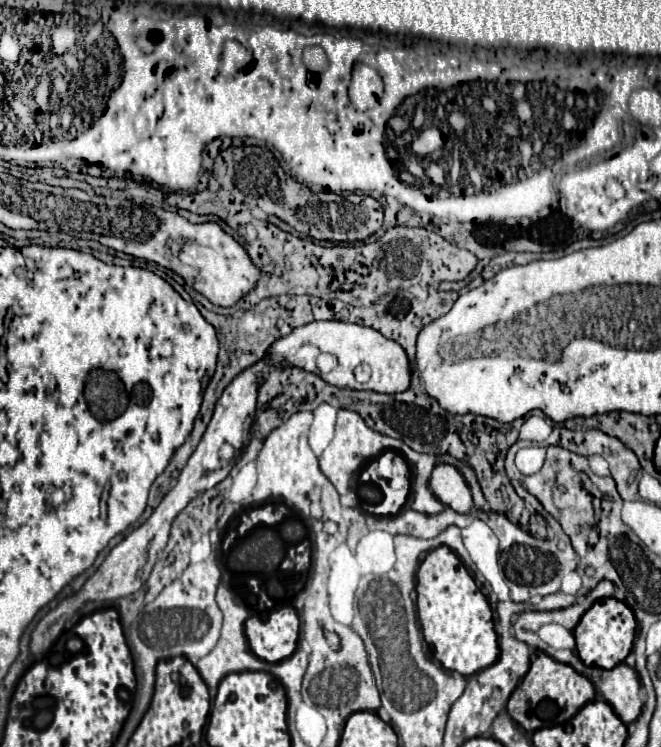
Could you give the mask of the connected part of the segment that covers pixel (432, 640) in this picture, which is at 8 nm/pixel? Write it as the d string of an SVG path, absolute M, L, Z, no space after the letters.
M442 545L426 555L418 569L416 593L418 619L424 639L434 647L434 657L446 669L458 671L462 675L474 675L496 663L500 647L494 631L492 607L452 549Z

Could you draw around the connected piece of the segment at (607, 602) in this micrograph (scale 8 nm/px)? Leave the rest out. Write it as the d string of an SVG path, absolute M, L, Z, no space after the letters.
M614 597L602 599L602 601L596 601L584 613L584 617L574 629L574 637L576 637L576 651L586 665L612 669L618 663L622 663L632 651L634 637L636 637L636 619L632 615L632 609L626 603Z

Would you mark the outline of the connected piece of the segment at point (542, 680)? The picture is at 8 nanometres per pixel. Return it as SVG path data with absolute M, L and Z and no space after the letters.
M544 651L532 653L532 665L522 683L516 687L516 691L508 699L508 715L524 729L524 731L536 731L542 727L554 727L560 723L566 723L570 717L574 717L580 707L584 707L588 701L596 697L596 689L592 681L580 673L574 671L572 665L560 663L546 655Z

